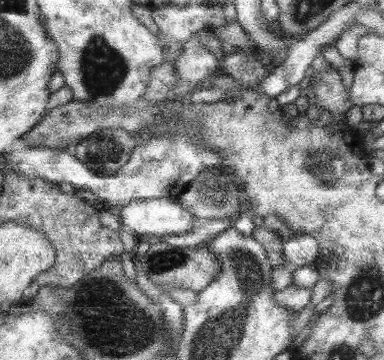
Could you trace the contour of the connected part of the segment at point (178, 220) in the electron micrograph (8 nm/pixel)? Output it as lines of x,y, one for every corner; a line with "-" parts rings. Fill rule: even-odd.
169,198
131,200
124,208
113,212
121,228
135,234
185,234
196,223
187,209

